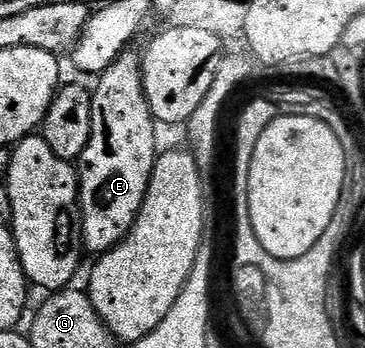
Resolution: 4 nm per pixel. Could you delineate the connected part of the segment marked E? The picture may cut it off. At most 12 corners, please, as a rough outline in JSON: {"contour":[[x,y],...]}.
{"contour":[[140,52],[96,78],[79,159],[86,250],[135,223],[159,156]]}

